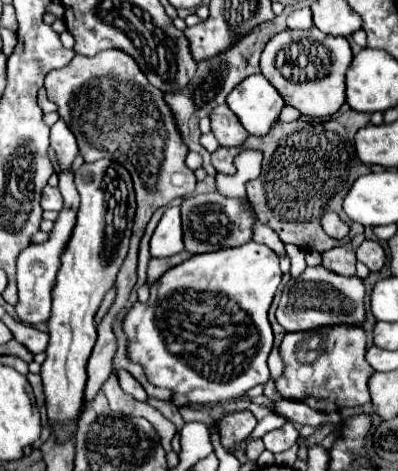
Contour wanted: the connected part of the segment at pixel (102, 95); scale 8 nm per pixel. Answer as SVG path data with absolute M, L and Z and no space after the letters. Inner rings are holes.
M109 48L87 60L85 56L77 54L65 68L47 74L45 90L47 96L59 106L59 116L69 124L71 132L75 134L79 152L85 162L93 162L99 158L117 160L131 172L137 194L137 214L129 252L115 280L117 296L107 316L97 326L99 338L87 364L89 380L85 388L85 400L91 400L111 374L111 362L117 352L117 336L113 332L113 322L117 314L125 308L129 292L137 282L137 248L145 226L157 208L169 204L175 198L193 194L197 180L193 170L185 164L189 148L183 142L169 104L165 102L165 94L149 84L147 76L139 70L137 62L127 52Z

